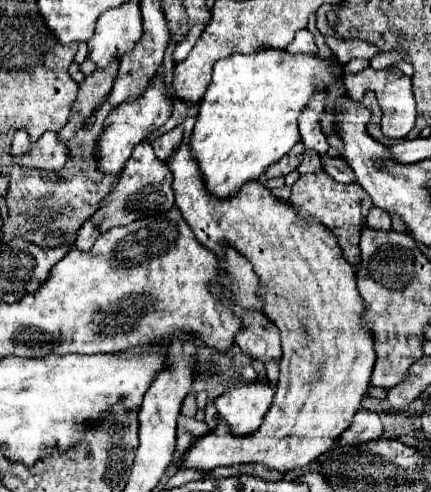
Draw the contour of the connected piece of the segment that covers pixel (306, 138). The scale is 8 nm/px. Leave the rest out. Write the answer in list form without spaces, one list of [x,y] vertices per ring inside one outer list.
[[[318,92],[314,94],[314,98],[308,102],[308,106],[304,108],[304,112],[298,118],[298,126],[300,126],[300,136],[306,148],[312,148],[316,152],[326,152],[328,150],[328,142],[326,136],[322,134],[320,128],[320,116],[324,112],[326,106],[326,92]]]

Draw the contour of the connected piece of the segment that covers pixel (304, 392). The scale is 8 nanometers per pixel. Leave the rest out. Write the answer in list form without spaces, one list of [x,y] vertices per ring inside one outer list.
[[[184,140],[178,152],[174,152],[174,158],[170,158],[168,166],[174,174],[172,188],[176,194],[176,206],[180,208],[188,226],[194,230],[198,242],[202,246],[208,246],[208,250],[212,250],[216,256],[224,254],[222,246],[232,246],[242,256],[250,258],[250,264],[262,284],[262,314],[280,330],[284,352],[280,362],[278,390],[274,394],[270,410],[264,416],[262,426],[246,438],[234,438],[234,434],[230,434],[230,430],[226,430],[226,426],[222,426],[220,422],[212,432],[194,440],[192,448],[186,452],[184,468],[208,472],[218,466],[260,462],[264,466],[288,472],[298,466],[306,466],[314,462],[320,454],[330,450],[338,436],[346,430],[346,426],[350,426],[370,384],[370,374],[374,366],[374,344],[370,344],[370,332],[362,328],[360,322],[364,306],[362,296],[356,288],[354,268],[342,258],[342,250],[336,238],[322,224],[306,222],[306,218],[296,214],[290,204],[276,200],[262,182],[242,186],[238,196],[226,200],[214,198],[206,190],[200,170],[190,156],[188,140]]]

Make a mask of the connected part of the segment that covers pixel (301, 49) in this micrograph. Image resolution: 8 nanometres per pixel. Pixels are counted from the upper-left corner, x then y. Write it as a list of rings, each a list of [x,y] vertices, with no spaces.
[[[300,30],[296,34],[296,38],[292,40],[292,44],[286,48],[290,54],[314,54],[316,52],[316,44],[314,44],[314,36],[308,30]]]

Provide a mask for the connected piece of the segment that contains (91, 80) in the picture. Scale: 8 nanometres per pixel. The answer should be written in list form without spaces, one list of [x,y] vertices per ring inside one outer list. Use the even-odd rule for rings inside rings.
[[[110,62],[110,66],[106,70],[96,70],[94,74],[84,78],[84,82],[80,84],[76,102],[72,106],[70,120],[58,132],[60,142],[66,144],[80,130],[78,126],[84,124],[94,114],[94,110],[106,100],[106,96],[112,90],[112,82],[114,82],[116,74],[118,74],[118,62]]]

